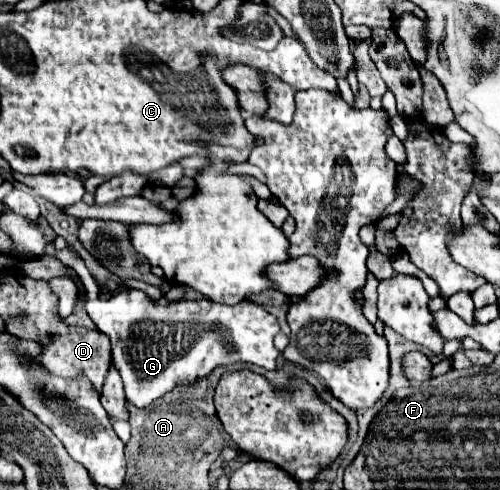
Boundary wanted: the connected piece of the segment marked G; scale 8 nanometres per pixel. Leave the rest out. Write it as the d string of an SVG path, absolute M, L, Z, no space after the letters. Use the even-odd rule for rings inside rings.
M49 243L45 254L54 255L73 268L85 285L85 309L99 331L109 335L111 355L125 383L125 397L133 405L147 407L153 399L163 397L181 383L191 383L195 377L209 375L219 365L247 361L265 369L275 369L279 351L273 347L273 337L279 333L279 323L261 303L243 299L237 305L225 305L209 299L183 299L183 303L177 305L153 305L151 299L137 289L119 291L109 299L101 299L94 277L75 252L67 248L57 250L54 243ZM197 325L203 329L199 337L197 329L193 329Z

